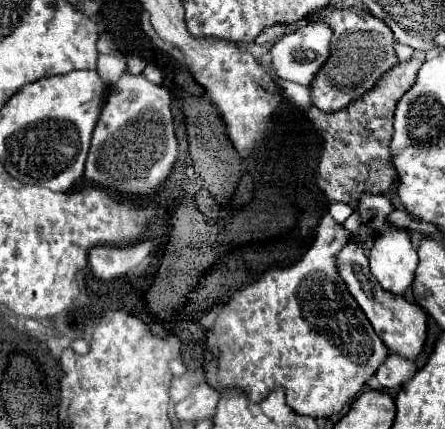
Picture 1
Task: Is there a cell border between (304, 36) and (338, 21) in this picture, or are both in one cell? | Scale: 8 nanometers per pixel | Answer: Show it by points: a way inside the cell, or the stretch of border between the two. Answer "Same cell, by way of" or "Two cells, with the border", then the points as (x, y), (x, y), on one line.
Two cells, with the border (306, 21), (326, 23), (332, 31), (328, 61), (325, 61), (325, 65), (319, 69), (311, 86), (308, 86)

